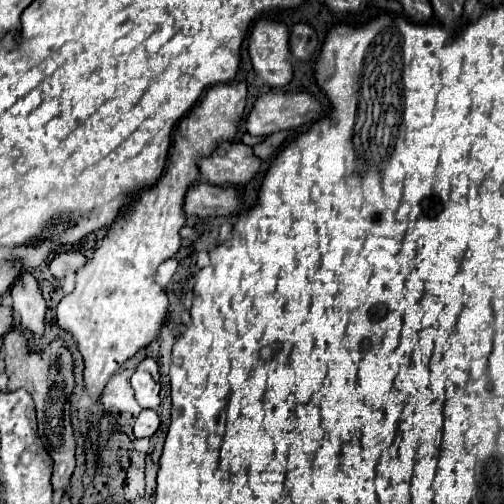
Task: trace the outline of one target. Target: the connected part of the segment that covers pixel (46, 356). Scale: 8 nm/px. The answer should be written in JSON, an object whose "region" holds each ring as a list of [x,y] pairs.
{"region":[[[11,330],[3,338],[3,352],[5,352],[5,372],[9,376],[9,392],[25,388],[31,398],[35,400],[37,408],[37,422],[39,422],[39,436],[53,456],[53,488],[65,492],[71,482],[71,474],[75,470],[75,438],[71,430],[71,406],[69,398],[73,392],[73,358],[65,348],[63,340],[55,340],[49,348],[41,352],[29,352],[25,336],[19,330]]]}

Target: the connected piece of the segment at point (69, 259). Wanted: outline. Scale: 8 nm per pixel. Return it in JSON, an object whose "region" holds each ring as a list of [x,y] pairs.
{"region":[[[67,252],[67,254],[57,254],[49,262],[49,270],[55,278],[65,278],[67,272],[77,272],[87,264],[87,258],[79,252]]]}

